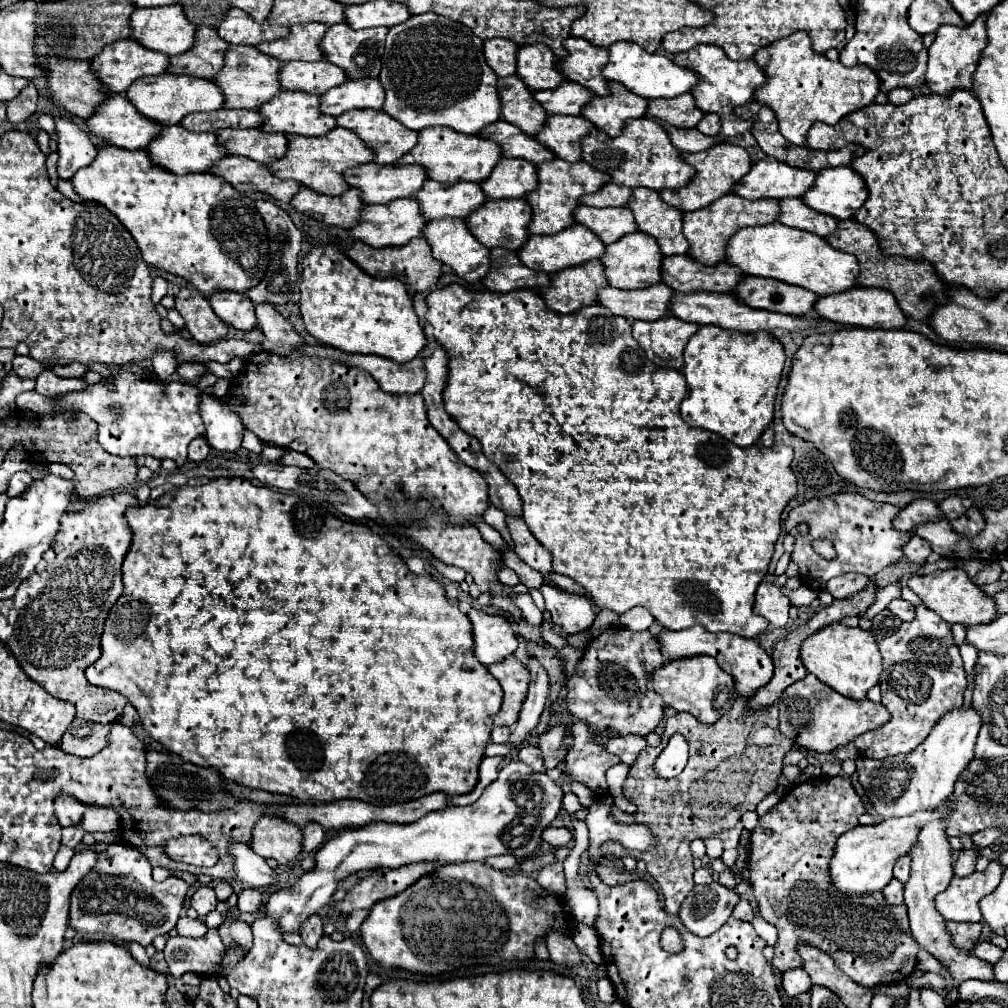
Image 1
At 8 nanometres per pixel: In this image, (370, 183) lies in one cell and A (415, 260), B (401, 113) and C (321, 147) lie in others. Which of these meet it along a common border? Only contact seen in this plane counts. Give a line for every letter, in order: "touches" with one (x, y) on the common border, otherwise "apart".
A: apart
B: apart
C: touches (350, 168)

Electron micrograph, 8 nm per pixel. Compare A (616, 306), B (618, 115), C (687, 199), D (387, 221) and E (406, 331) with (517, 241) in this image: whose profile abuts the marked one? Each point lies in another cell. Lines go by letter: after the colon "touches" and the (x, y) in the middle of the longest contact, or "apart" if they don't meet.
A: apart
B: apart
C: apart
D: apart
E: apart

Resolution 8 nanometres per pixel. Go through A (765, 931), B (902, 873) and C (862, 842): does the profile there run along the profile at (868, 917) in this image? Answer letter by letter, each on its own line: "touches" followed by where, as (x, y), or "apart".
A: touches (774, 926)
B: apart
C: touches (828, 870)

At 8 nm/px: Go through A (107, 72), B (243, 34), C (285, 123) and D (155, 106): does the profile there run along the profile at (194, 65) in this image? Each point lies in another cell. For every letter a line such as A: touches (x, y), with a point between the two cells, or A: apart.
A: touches (169, 63)
B: touches (221, 36)
C: apart
D: touches (190, 75)

